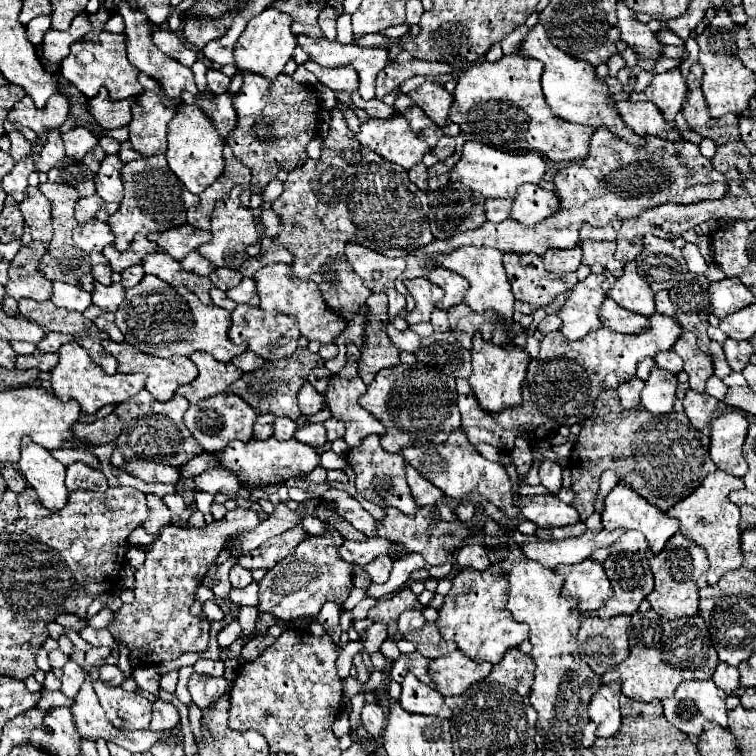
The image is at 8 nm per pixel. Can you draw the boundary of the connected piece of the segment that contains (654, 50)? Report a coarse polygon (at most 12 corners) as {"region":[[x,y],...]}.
{"region":[[619,1],[621,41],[635,49],[639,67],[653,73],[663,45]]}

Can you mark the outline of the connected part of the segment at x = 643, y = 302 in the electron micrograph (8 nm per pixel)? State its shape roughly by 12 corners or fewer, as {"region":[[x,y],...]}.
{"region":[[635,261],[609,289],[623,309],[651,317],[653,289],[637,275]]}

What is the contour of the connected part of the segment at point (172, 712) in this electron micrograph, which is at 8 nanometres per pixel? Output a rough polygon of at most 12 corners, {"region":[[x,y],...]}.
{"region":[[161,699],[153,703],[149,731],[179,723],[179,711]]}

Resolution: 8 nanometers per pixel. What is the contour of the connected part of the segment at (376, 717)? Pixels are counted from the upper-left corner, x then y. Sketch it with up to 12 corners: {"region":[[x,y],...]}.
{"region":[[377,703],[363,707],[361,721],[373,739],[383,729],[383,709]]}

